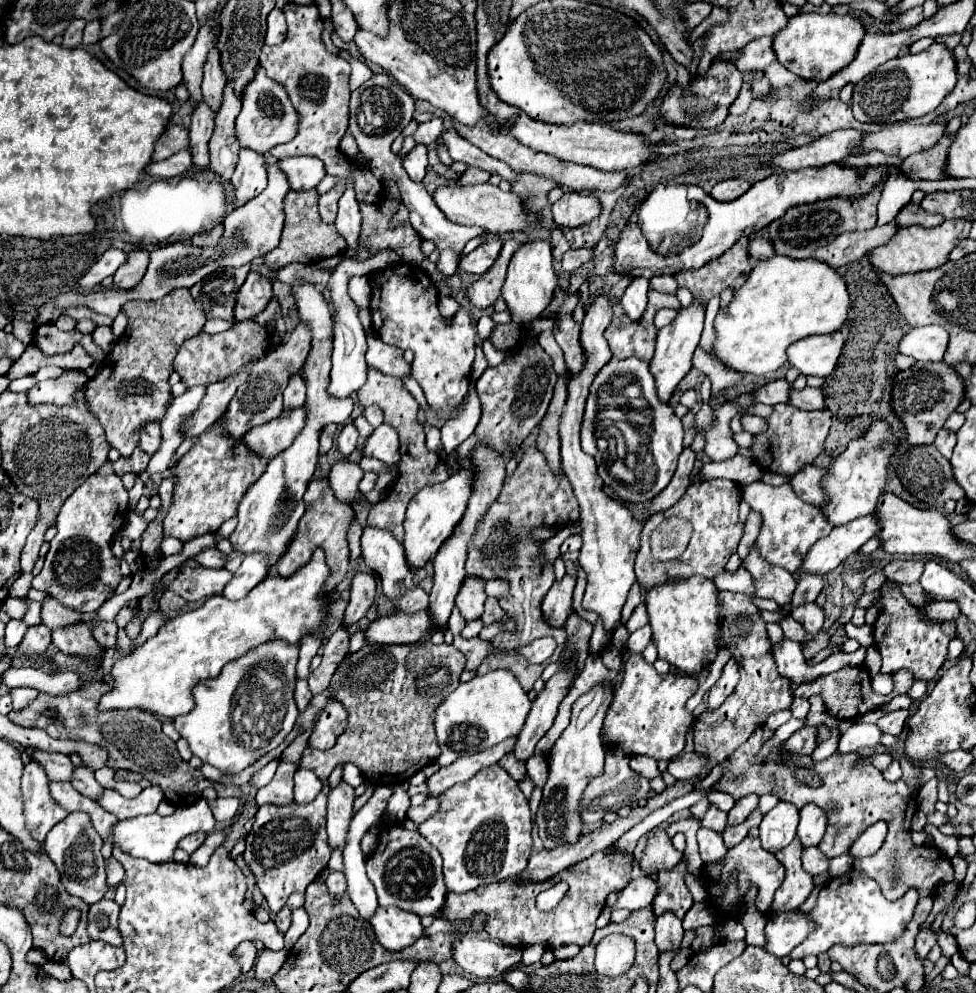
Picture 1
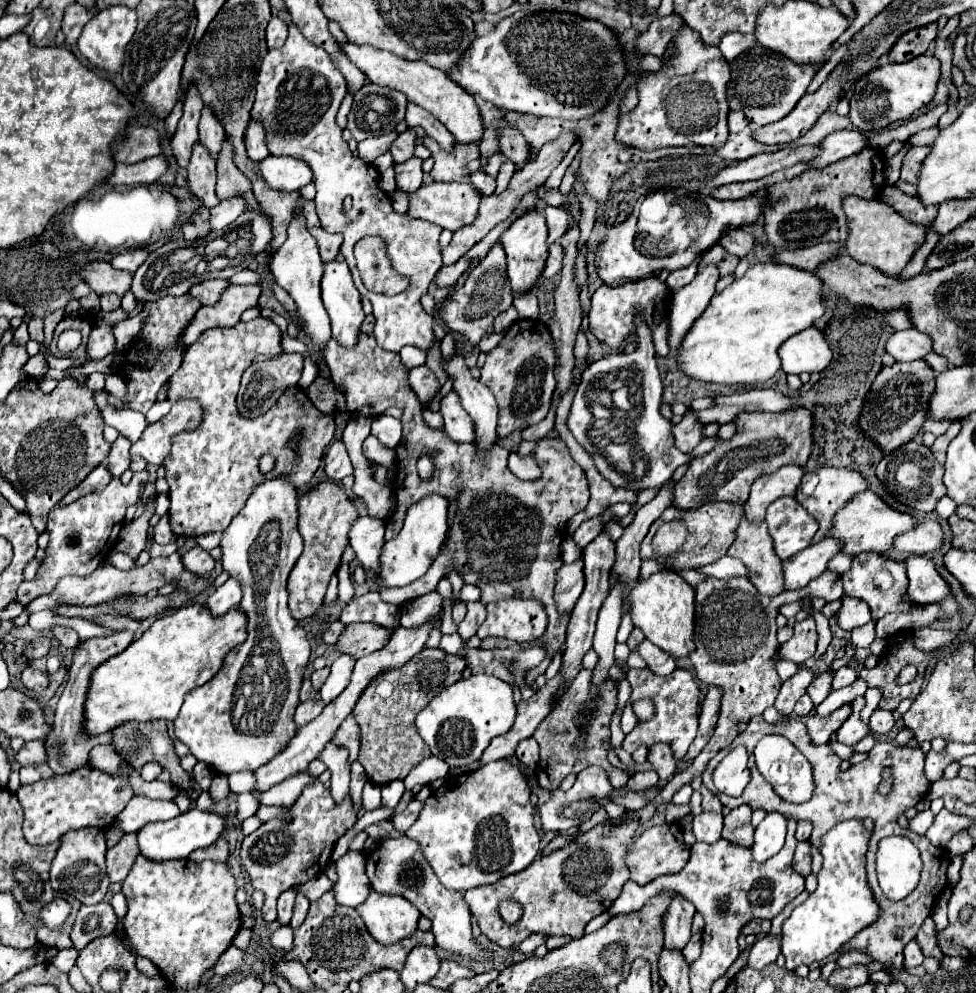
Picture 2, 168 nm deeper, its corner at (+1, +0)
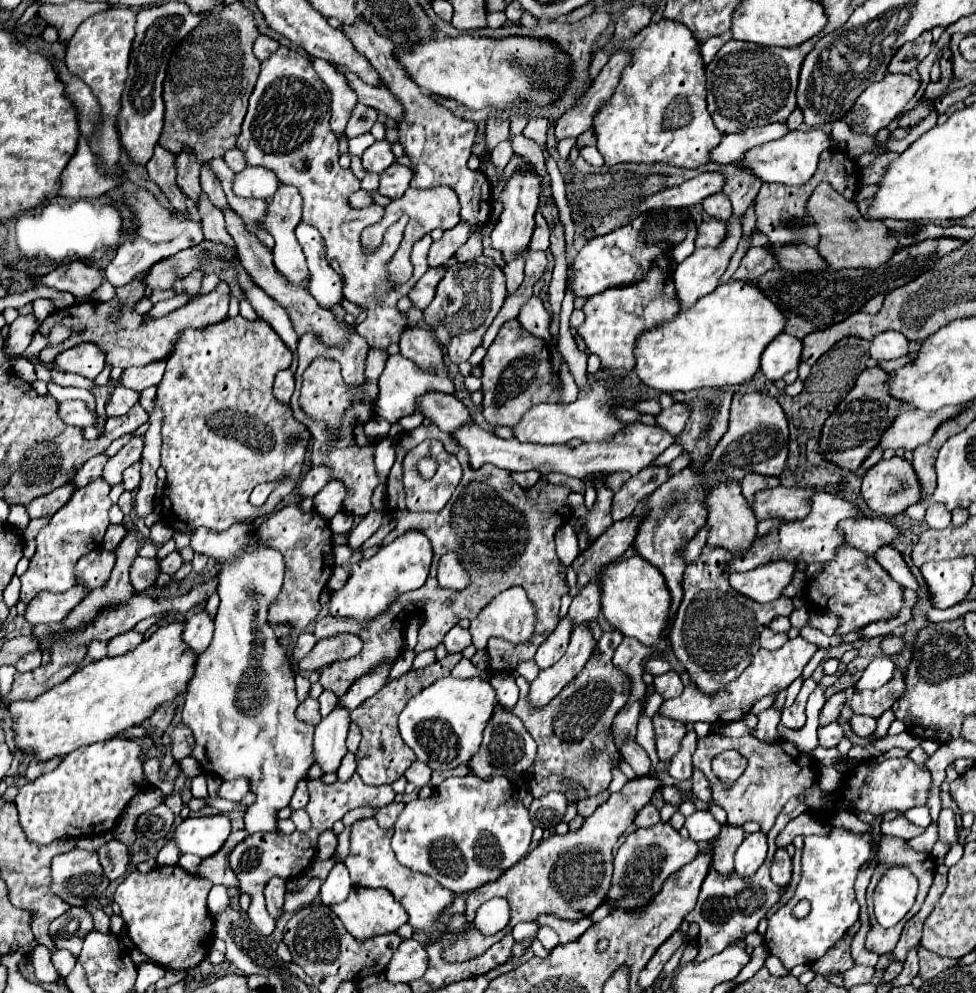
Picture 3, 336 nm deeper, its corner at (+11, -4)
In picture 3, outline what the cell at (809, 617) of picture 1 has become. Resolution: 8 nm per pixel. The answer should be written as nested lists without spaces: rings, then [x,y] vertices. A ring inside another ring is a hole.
[[[800,635],[796,639],[786,641],[776,651],[760,649],[752,657],[752,663],[748,665],[748,669],[740,677],[736,677],[726,689],[722,689],[722,693],[716,693],[714,697],[706,697],[706,693],[698,693],[698,689],[694,689],[694,681],[690,681],[684,687],[682,695],[674,699],[666,699],[662,703],[662,707],[658,709],[658,713],[662,713],[664,717],[670,717],[674,721],[682,721],[682,723],[696,723],[696,721],[730,723],[730,721],[740,721],[742,717],[746,717],[746,713],[752,709],[752,705],[758,699],[762,699],[764,695],[778,693],[782,689],[786,689],[796,677],[800,677],[804,665],[810,661],[810,657],[816,653],[816,649],[818,647],[814,643],[808,643]]]

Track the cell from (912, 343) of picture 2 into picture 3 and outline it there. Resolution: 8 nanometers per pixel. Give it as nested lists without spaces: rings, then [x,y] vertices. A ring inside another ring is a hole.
[[[886,331],[872,339],[868,355],[876,361],[880,359],[898,359],[908,355],[908,339],[902,333]]]

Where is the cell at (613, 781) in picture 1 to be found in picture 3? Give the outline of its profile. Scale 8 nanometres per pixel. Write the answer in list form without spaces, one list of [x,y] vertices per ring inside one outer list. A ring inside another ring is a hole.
[[[548,793],[544,797],[538,797],[530,805],[530,817],[534,827],[552,829],[562,821],[562,815],[566,811],[566,797],[562,793]]]

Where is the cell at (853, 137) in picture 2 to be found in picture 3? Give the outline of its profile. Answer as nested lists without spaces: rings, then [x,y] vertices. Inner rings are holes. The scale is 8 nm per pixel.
[[[822,129],[812,131],[792,131],[782,139],[770,141],[758,149],[750,149],[738,165],[748,169],[764,183],[782,183],[782,185],[804,185],[816,171],[818,157],[824,149],[830,147],[830,137]]]

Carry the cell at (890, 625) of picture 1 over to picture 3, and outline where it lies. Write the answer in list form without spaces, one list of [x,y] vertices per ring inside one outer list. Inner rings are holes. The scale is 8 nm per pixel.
[[[896,669],[896,675],[890,683],[876,691],[856,691],[852,695],[852,711],[858,715],[868,715],[878,719],[884,711],[888,711],[904,693],[906,683],[904,683],[904,673]]]

